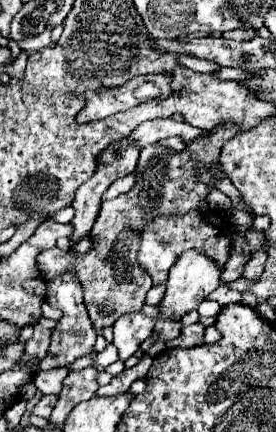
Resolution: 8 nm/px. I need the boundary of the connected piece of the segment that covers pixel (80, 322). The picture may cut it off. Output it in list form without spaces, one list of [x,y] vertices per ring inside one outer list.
[[[69,272],[55,276],[47,286],[47,304],[51,304],[53,308],[59,308],[63,312],[63,318],[57,322],[57,326],[53,328],[53,334],[51,334],[51,342],[61,342],[57,346],[63,346],[63,360],[65,360],[63,366],[67,366],[67,364],[75,362],[77,358],[89,354],[91,346],[95,344],[95,330],[91,326],[87,308],[83,304],[83,288],[77,282],[77,276],[69,274]]]

